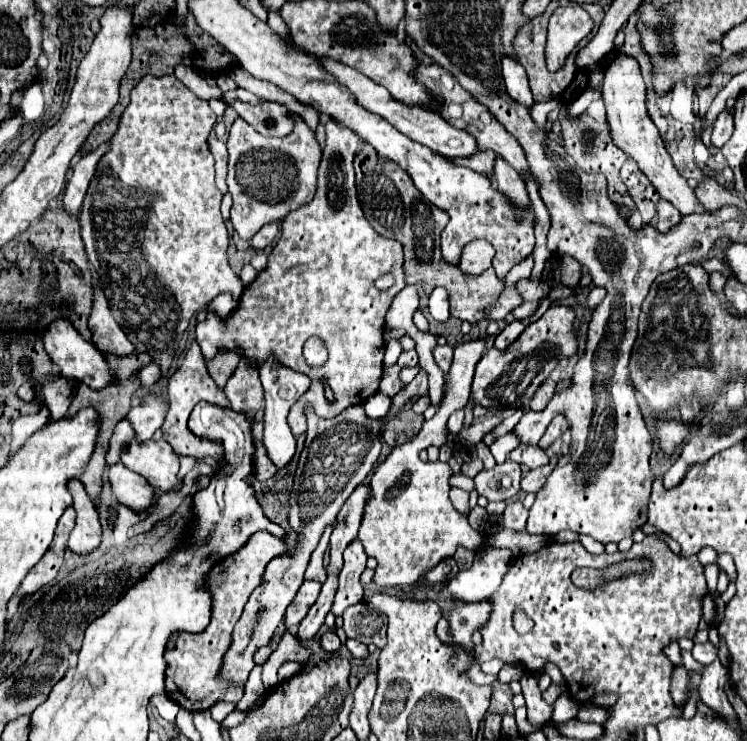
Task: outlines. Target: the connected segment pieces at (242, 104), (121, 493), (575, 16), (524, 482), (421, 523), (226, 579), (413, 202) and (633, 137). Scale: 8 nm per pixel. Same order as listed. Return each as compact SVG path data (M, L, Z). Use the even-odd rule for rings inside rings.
M235 89L223 93L223 101L237 111L241 119L245 119L255 131L267 137L285 137L293 129L293 121L289 119L289 109L265 101L245 89Z
M115 463L109 467L109 483L121 505L127 505L137 513L153 505L153 487L145 481L145 477L133 473L125 465Z
M569 4L558 7L549 20L547 37L547 67L558 71L567 56L593 28L593 20L582 6Z
M551 457L551 461L549 461L547 465L529 471L529 473L521 479L521 491L525 491L525 493L529 493L529 491L537 493L537 491L545 485L545 481L547 481L551 469L557 465L557 461L559 461L559 457Z
M485 339L465 341L455 347L453 365L449 371L451 387L445 389L441 409L435 413L433 419L423 423L421 431L411 441L395 447L391 455L371 475L371 495L367 499L363 521L359 527L359 541L363 543L365 553L377 559L373 583L379 587L415 585L427 571L435 569L441 559L451 557L457 545L463 545L471 551L489 547L487 537L477 535L477 531L469 525L467 517L457 513L449 501L449 465L423 463L419 459L421 449L433 443L445 443L447 419L453 411L465 407L471 391L473 371L477 361L485 353L485 347Z
M257 533L249 539L245 549L221 559L211 569L209 579L207 579L211 593L213 593L211 623L207 625L207 629L203 633L197 633L197 635L179 633L175 647L167 649L167 653L165 653L165 659L167 659L167 679L165 679L167 695L173 701L177 701L181 707L185 707L189 711L203 711L203 709L209 709L219 699L237 703L243 697L243 687L233 687L233 685L217 681L221 657L229 649L233 625L239 619L243 605L247 603L249 593L259 585L265 565L269 563L269 559L273 559L275 555L279 555L283 551L285 551L285 543L281 539L273 537L271 533Z
M363 145L363 149L355 155L355 173L357 173L357 195L363 207L363 213L371 227L389 239L395 239L403 245L405 251L405 281L409 285L431 285L445 287L449 293L451 317L459 317L463 321L481 321L485 317L487 307L491 307L505 289L505 281L499 281L495 271L489 267L481 275L467 275L459 267L451 267L441 261L439 235L449 221L447 211L437 209L433 203L425 201L417 191L413 179L405 169L393 165L379 153L371 149L371 145Z
M631 55L615 57L609 67L605 69L605 79L601 85L601 97L607 107L607 121L611 129L611 137L619 149L623 149L629 157L637 161L641 171L649 177L649 181L655 185L659 195L673 203L683 215L689 215L697 207L697 197L689 183L677 173L669 153L665 151L665 145L659 137L659 129L655 127L653 119L647 111L647 87L639 69L639 63Z

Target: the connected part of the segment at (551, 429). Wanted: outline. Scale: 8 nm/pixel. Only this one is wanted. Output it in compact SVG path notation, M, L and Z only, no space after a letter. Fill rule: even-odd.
M557 415L557 417L553 417L553 421L549 423L545 435L543 435L541 441L539 441L539 447L541 447L541 449L547 449L549 443L553 443L557 437L561 437L561 433L563 433L567 427L569 427L569 425L567 425L565 415Z

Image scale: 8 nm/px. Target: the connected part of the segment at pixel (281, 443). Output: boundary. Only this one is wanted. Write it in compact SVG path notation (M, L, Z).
M271 355L263 363L259 363L257 369L259 369L261 385L263 385L263 391L265 391L265 417L263 417L265 431L263 431L263 445L267 449L269 459L277 467L285 467L291 461L293 453L295 453L295 437L293 437L293 433L291 433L291 429L287 425L287 413L289 413L291 405L309 389L311 381L305 375L301 375L301 373L285 367L283 363L279 363Z

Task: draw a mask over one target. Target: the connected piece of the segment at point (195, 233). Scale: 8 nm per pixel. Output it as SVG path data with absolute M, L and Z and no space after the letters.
M145 75L145 77L141 77L141 81L131 91L131 101L119 119L117 131L109 139L109 151L103 155L103 159L99 161L99 165L95 169L95 175L89 183L89 189L87 189L85 201L83 201L83 209L81 209L81 235L83 235L85 251L87 251L87 257L93 265L93 269L97 271L97 275L101 279L101 287L107 295L113 317L123 327L129 341L135 345L135 351L147 353L153 359L153 363L159 365L159 369L161 369L159 381L165 381L169 367L173 363L173 351L177 351L179 341L181 341L185 329L189 327L189 321L193 319L193 315L197 315L201 309L205 309L207 303L221 293L231 293L231 297L235 301L239 301L241 293L245 289L239 275L229 267L229 257L227 257L229 235L225 221L221 217L221 211L219 211L221 191L215 187L215 181L213 181L215 179L215 167L213 167L213 155L209 153L207 137L209 137L215 121L217 121L217 117L211 111L209 103L205 99L199 99L193 91L189 91L173 75L163 75L163 77Z

